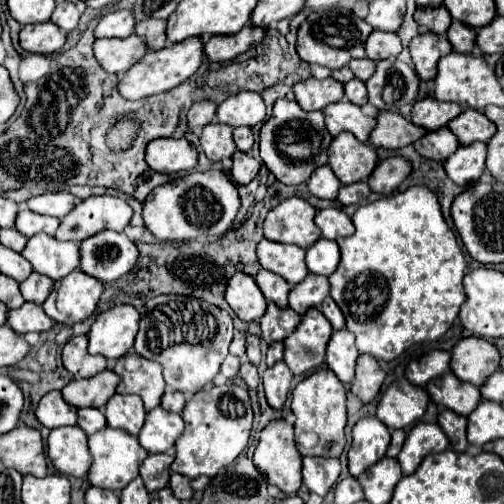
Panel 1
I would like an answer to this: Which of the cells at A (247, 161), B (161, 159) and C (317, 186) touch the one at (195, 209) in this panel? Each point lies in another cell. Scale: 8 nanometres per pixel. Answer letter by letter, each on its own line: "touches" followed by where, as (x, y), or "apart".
A: touches (232, 179)
B: touches (186, 171)
C: apart

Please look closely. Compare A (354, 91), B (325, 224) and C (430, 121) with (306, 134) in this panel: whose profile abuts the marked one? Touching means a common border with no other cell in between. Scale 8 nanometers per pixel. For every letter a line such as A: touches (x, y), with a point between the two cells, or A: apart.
A: apart
B: apart
C: apart

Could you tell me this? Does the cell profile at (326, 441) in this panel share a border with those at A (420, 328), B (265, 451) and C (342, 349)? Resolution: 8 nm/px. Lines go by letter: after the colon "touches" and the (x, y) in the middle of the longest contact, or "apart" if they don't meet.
A: apart
B: touches (295, 441)
C: touches (337, 377)

